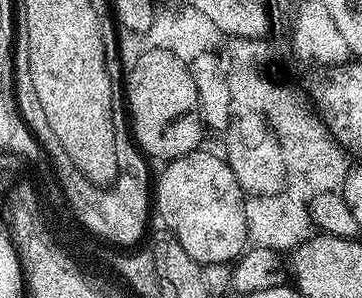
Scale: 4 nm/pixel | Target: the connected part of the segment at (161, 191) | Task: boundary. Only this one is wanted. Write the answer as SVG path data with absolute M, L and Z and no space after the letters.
M199 149L188 153L179 159L169 160L162 171L162 176L156 179L156 215L163 219L165 230L170 231L184 245L188 257L196 262L233 264L243 251L247 250L248 240L246 228L248 226L248 207L242 204L244 192L237 183L225 158L221 154L213 155L207 149Z

